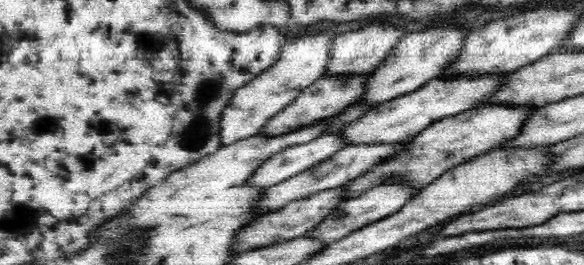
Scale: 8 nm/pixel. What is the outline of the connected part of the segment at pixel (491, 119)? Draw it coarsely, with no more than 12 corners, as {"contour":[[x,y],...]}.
{"contour":[[479,106],[441,118],[403,153],[343,185],[389,178],[419,191],[517,138],[535,106]]}

